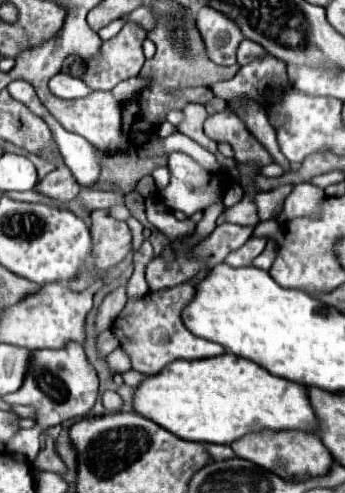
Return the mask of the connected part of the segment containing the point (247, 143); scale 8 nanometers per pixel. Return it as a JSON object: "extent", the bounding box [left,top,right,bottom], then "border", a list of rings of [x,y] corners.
{"extent":[205,110,273,168],"border":[[[229,110],[209,116],[205,120],[205,134],[215,142],[229,142],[233,146],[237,162],[251,160],[259,164],[259,168],[273,162],[271,154],[257,142],[257,138],[253,138],[253,134],[249,134],[243,120]]]}

